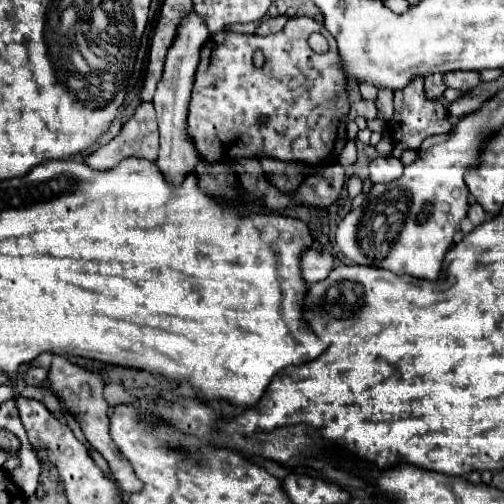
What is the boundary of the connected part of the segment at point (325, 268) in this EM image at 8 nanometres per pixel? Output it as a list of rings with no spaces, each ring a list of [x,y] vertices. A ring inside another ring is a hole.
[[[307,249],[301,255],[301,271],[303,271],[303,279],[307,283],[319,283],[323,279],[327,279],[327,275],[333,271],[333,263],[335,257],[329,251],[315,251],[315,249]]]

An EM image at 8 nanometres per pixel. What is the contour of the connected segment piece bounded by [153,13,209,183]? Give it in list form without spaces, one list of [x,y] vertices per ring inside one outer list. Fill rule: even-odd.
[[[191,13],[181,21],[181,27],[171,45],[171,51],[167,53],[163,77],[153,97],[153,105],[155,105],[157,121],[159,121],[159,135],[161,135],[157,165],[165,173],[167,181],[171,179],[171,183],[181,183],[189,171],[201,169],[201,157],[187,131],[187,111],[189,111],[189,99],[191,99],[191,89],[193,89],[193,77],[199,65],[199,53],[207,39],[209,39],[209,31],[203,19],[197,17],[197,13]]]

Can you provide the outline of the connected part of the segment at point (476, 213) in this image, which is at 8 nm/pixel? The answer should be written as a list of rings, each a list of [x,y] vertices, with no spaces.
[[[473,203],[473,205],[471,205],[467,217],[469,217],[469,221],[471,221],[475,227],[487,219],[487,215],[485,215],[485,211],[483,211],[483,207],[481,207],[479,203]]]

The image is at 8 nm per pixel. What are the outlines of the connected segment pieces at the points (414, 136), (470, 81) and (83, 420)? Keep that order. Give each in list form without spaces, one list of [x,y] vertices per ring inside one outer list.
[[[415,79],[405,89],[395,91],[395,115],[391,119],[391,133],[393,133],[393,157],[401,157],[405,149],[419,149],[423,139],[429,135],[439,135],[451,131],[451,123],[447,121],[447,107],[441,101],[431,101],[423,93],[423,79]]]
[[[455,71],[455,73],[443,75],[443,81],[447,87],[471,91],[481,83],[481,75],[479,75],[479,71]]]
[[[55,355],[53,357],[53,363],[49,367],[49,375],[47,375],[47,383],[49,383],[49,389],[63,401],[65,409],[75,417],[75,421],[81,425],[83,433],[85,433],[85,439],[91,443],[93,449],[97,449],[109,463],[111,471],[113,471],[113,477],[117,479],[119,487],[125,491],[125,493],[131,493],[131,491],[139,491],[141,489],[141,481],[133,475],[131,471],[131,465],[127,463],[127,459],[123,459],[123,455],[119,453],[119,449],[115,447],[115,443],[111,441],[109,437],[109,403],[105,401],[103,397],[103,379],[99,377],[99,373],[91,373],[91,371],[85,371],[81,369],[79,365],[73,365],[69,359],[61,357],[61,355]]]

